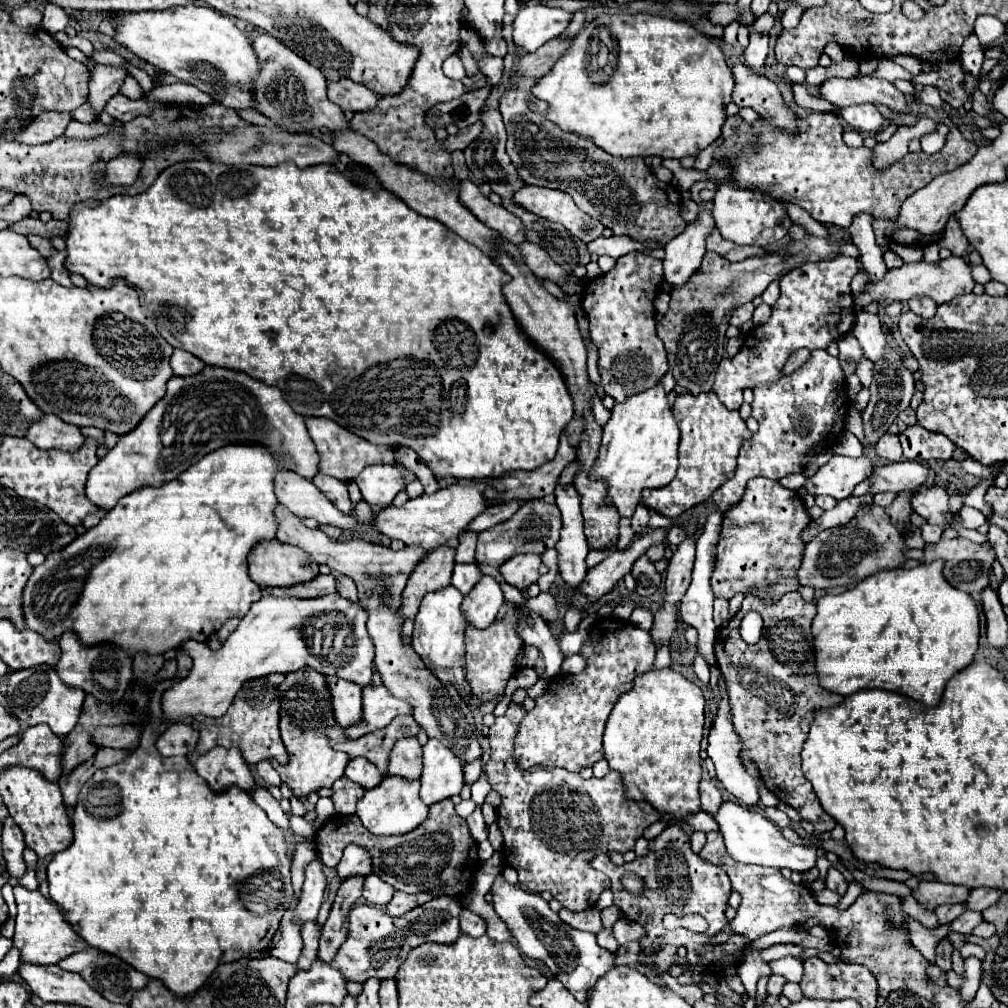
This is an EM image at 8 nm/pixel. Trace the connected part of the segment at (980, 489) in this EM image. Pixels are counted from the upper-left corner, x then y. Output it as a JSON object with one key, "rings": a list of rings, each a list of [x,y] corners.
{"rings":[[[984,479],[984,481],[980,481],[980,485],[976,485],[976,487],[966,495],[966,499],[964,499],[966,505],[970,505],[970,507],[982,511],[986,517],[992,515],[992,509],[990,509],[990,505],[984,501],[984,493],[986,493],[986,489],[988,489],[992,483],[994,483],[994,479]]]}

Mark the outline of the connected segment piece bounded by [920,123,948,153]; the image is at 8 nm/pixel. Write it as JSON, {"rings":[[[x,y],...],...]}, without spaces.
{"rings":[[[938,123],[938,129],[926,137],[922,137],[922,151],[924,153],[936,153],[942,149],[942,143],[946,141],[946,133],[948,133],[948,125]]]}

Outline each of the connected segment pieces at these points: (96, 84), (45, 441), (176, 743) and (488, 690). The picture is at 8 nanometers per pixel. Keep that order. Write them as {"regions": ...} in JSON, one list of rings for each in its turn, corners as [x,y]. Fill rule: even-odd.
{"regions":[[[[68,46],[65,48],[66,53],[72,59],[80,61],[85,65],[88,65],[90,69],[90,81],[88,81],[88,89],[90,89],[90,95],[88,95],[88,101],[94,105],[94,109],[98,109],[98,113],[102,111],[104,103],[116,95],[128,75],[126,67],[110,67],[110,65],[100,65],[96,61],[88,58],[78,48]]],[[[42,415],[40,419],[32,421],[24,437],[38,449],[60,449],[60,451],[74,451],[84,441],[84,435],[76,425],[64,423],[60,417],[54,415]]],[[[172,723],[156,741],[156,749],[162,755],[186,755],[198,743],[200,733],[184,723]]],[[[510,607],[504,615],[504,619],[494,621],[492,625],[478,629],[474,625],[466,627],[466,681],[470,683],[470,695],[480,701],[494,701],[504,697],[504,689],[508,679],[520,669],[516,665],[518,653],[524,647],[524,641],[518,633],[518,611],[516,607]]]]}

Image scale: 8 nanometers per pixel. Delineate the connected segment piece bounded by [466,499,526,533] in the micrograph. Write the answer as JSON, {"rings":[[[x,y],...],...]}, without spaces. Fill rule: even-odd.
{"rings":[[[512,499],[512,501],[506,501],[506,503],[500,503],[500,505],[490,505],[482,515],[478,515],[472,525],[468,525],[466,529],[470,531],[486,531],[490,527],[494,527],[496,523],[502,523],[506,519],[510,519],[522,505],[526,503],[526,499]]]}

